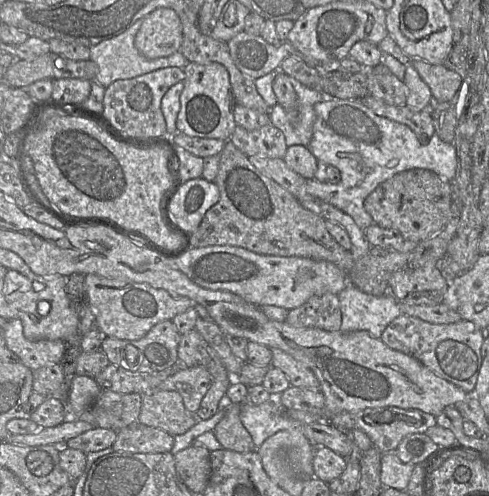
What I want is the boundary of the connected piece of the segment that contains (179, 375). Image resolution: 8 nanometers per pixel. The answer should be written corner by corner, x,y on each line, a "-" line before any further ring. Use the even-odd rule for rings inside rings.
182,367
163,381
159,389
178,392
185,409
194,415
212,381
210,373
204,367

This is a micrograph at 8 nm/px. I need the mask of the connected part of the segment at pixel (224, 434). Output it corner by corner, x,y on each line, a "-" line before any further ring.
240,405
229,406
224,416
217,423
214,435
223,449
238,453
248,453
256,450
251,435
240,420

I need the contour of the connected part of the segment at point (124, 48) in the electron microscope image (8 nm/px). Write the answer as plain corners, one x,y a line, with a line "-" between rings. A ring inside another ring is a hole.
138,19
121,34
90,47
90,59
98,66
98,73
94,78
95,82
104,87
108,87
116,80
131,79
158,69
168,67
179,67
183,69
189,63
187,58
180,51
175,52
167,57
156,59
148,59
141,55
135,47
134,42
135,36
141,27
141,24
142,19

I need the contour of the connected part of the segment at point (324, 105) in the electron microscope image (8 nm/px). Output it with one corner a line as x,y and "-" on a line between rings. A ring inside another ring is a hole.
325,98
314,105
316,120
312,139
307,146
317,160
340,170
341,181
331,184
316,179
306,180
309,194
329,203
350,215
358,227
365,231
375,224
364,208
365,199
383,182
394,175
414,168
435,172
452,183
458,167
454,143
442,141
435,133
427,141
421,141
406,125
376,115
360,100

